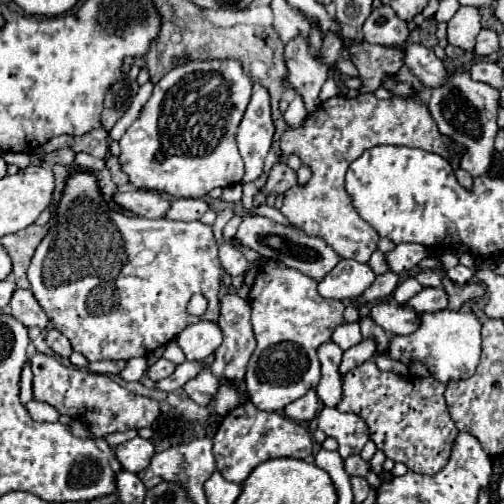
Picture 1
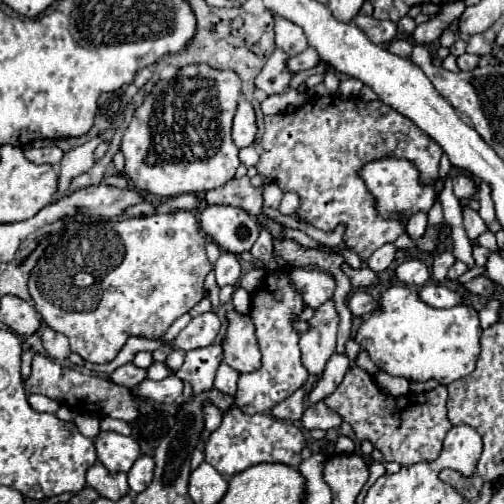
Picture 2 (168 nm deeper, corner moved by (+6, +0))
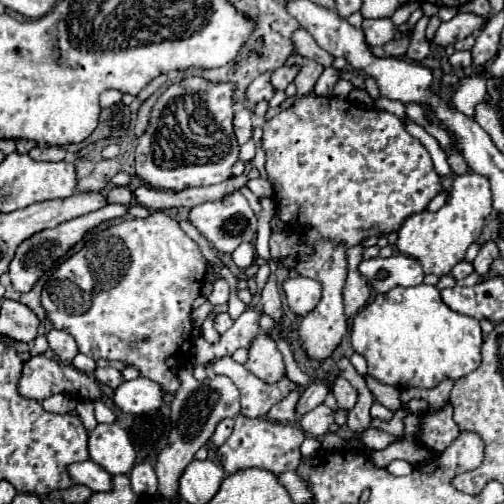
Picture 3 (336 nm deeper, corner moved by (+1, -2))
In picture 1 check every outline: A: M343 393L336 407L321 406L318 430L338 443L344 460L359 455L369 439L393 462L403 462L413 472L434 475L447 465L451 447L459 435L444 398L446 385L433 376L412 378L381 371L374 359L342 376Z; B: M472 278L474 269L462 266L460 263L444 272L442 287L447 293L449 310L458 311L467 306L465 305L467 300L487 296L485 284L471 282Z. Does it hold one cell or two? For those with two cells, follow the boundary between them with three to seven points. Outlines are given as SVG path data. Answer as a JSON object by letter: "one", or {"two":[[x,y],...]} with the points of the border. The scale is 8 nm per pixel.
{"A":{"two":[[335,407],[340,411],[356,413],[366,424],[370,438]]},"B":{"two":[[444,276],[459,284],[470,281]]}}

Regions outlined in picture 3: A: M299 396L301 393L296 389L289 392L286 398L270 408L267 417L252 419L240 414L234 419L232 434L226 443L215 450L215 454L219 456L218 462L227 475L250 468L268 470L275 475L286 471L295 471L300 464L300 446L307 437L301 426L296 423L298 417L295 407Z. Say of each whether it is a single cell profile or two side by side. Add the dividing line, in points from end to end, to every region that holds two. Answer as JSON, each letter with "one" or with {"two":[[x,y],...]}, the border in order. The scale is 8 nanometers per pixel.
{"A":{"two":[[266,418],[281,421],[296,423]]}}

